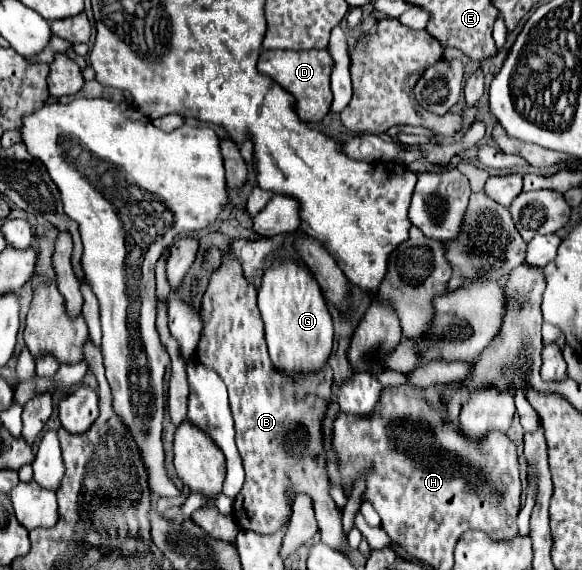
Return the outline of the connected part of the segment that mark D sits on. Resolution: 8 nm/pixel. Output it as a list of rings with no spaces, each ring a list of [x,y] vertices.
[[[264,50],[258,60],[258,70],[276,80],[284,90],[296,98],[296,112],[308,124],[322,122],[330,112],[330,54],[328,50]]]

